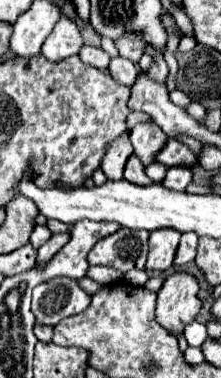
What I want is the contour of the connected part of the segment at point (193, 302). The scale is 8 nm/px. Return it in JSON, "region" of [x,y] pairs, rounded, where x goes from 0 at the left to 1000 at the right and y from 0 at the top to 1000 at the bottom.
{"region":[[[778,722],[715,770],[706,844],[787,886],[833,876],[833,860],[878,849],[914,796],[896,791],[905,749],[860,722]]]}

